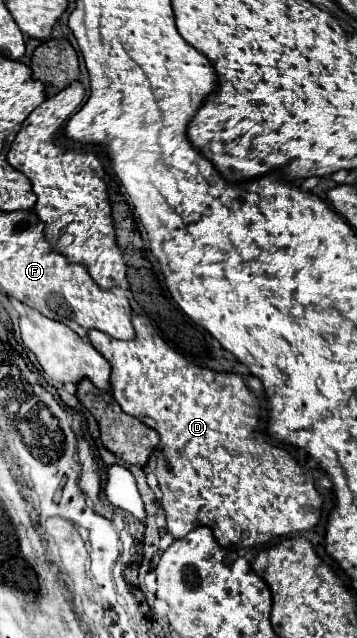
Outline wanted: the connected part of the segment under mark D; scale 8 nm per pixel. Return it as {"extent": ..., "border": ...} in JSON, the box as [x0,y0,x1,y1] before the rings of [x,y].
{"extent":[88,315,324,549],"border":[[[136,315],[132,319],[134,323],[134,329],[136,329],[136,339],[132,341],[116,341],[112,339],[110,335],[98,331],[98,329],[92,329],[88,333],[88,339],[90,343],[106,357],[106,361],[112,365],[112,375],[110,375],[110,387],[112,387],[112,395],[114,399],[120,403],[122,411],[126,411],[128,415],[132,417],[138,417],[142,423],[146,423],[148,427],[152,427],[154,431],[158,431],[160,435],[160,443],[158,447],[154,449],[152,457],[150,457],[150,469],[152,473],[158,477],[158,487],[162,491],[162,499],[160,499],[160,507],[166,511],[166,529],[168,533],[174,537],[174,539],[182,539],[184,535],[188,535],[192,529],[200,527],[200,525],[206,525],[206,527],[212,527],[212,533],[216,537],[218,543],[222,543],[222,547],[230,547],[230,549],[252,549],[252,547],[266,547],[272,543],[272,539],[276,537],[288,537],[292,533],[300,533],[300,531],[308,531],[312,529],[318,521],[320,521],[320,515],[322,515],[322,503],[324,503],[324,497],[322,493],[316,489],[316,483],[312,479],[312,473],[306,471],[286,449],[278,447],[278,445],[272,445],[268,443],[268,435],[266,431],[260,429],[260,403],[258,399],[250,393],[250,389],[244,385],[242,377],[240,375],[232,375],[232,373],[214,373],[210,369],[202,369],[190,361],[186,361],[180,353],[176,353],[166,341],[161,337],[157,328],[146,315]]]}

